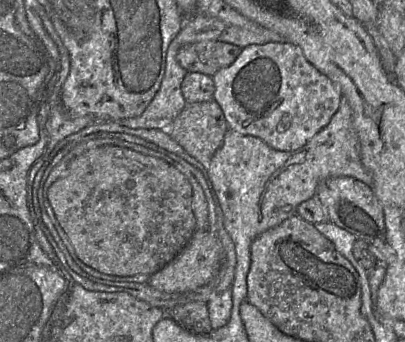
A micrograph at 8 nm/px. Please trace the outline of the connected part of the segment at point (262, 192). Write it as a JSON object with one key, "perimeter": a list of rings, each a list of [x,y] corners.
{"perimeter":[[[345,97],[341,98],[340,107],[338,111],[335,113],[335,115],[332,117],[329,124],[325,126],[323,129],[321,129],[303,147],[295,151],[279,151],[279,150],[273,149],[272,147],[270,147],[268,144],[266,144],[263,140],[261,140],[258,137],[251,136],[251,135],[242,135],[234,130],[228,129],[225,133],[222,145],[218,148],[218,150],[215,152],[215,154],[213,155],[209,163],[207,164],[207,171],[208,171],[208,177],[210,180],[209,187],[210,189],[213,190],[215,197],[217,198],[221,206],[223,217],[224,217],[224,227],[226,231],[228,232],[228,234],[230,235],[234,243],[234,246],[237,248],[238,258],[240,260],[239,267],[238,269],[236,269],[236,275],[234,277],[233,284],[231,287],[232,293],[237,293],[237,290],[240,290],[240,281],[242,279],[242,273],[245,274],[244,280],[245,280],[245,289],[246,289],[246,280],[247,280],[247,276],[248,276],[248,272],[249,272],[250,264],[251,264],[250,248],[251,248],[251,244],[254,241],[254,239],[258,237],[260,234],[262,234],[263,232],[278,226],[284,220],[296,215],[298,205],[315,196],[317,187],[321,181],[328,179],[328,178],[349,176],[349,177],[355,178],[369,185],[371,188],[373,184],[372,175],[365,168],[361,160],[359,141],[358,141],[358,137],[357,137],[356,131],[353,126],[353,113]]]}

